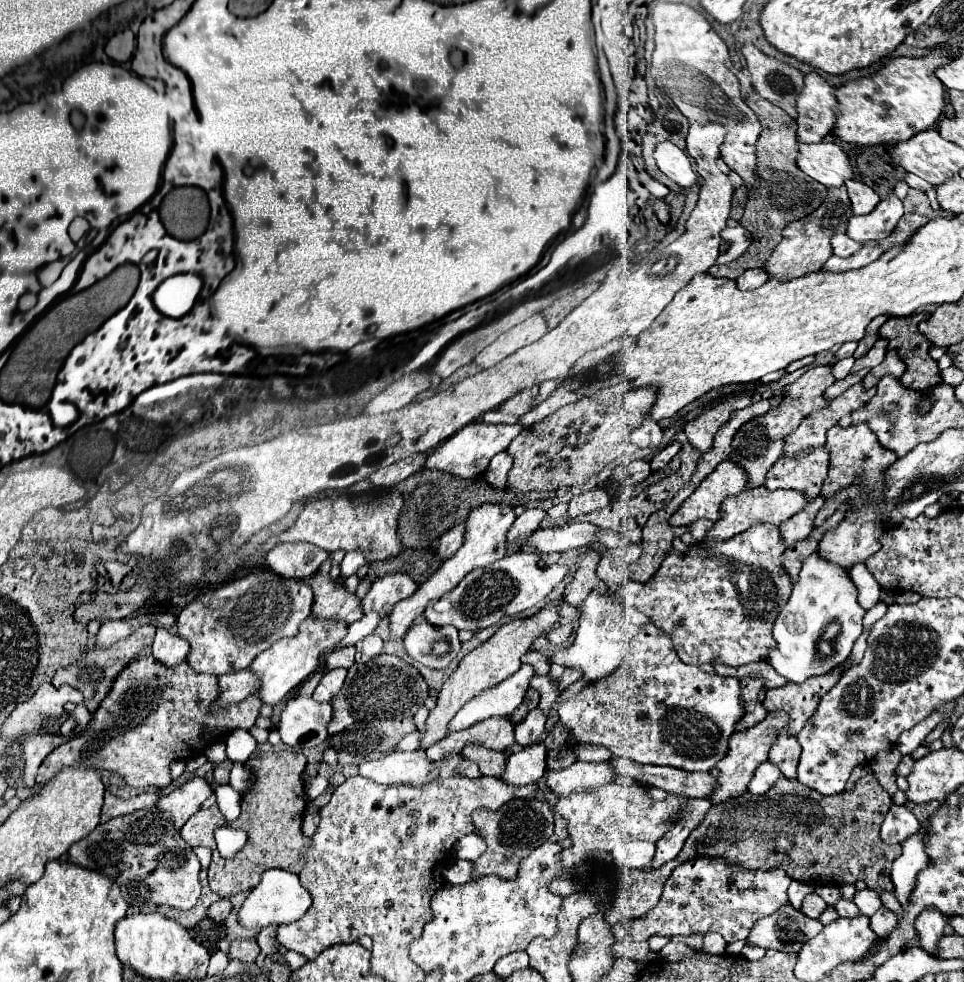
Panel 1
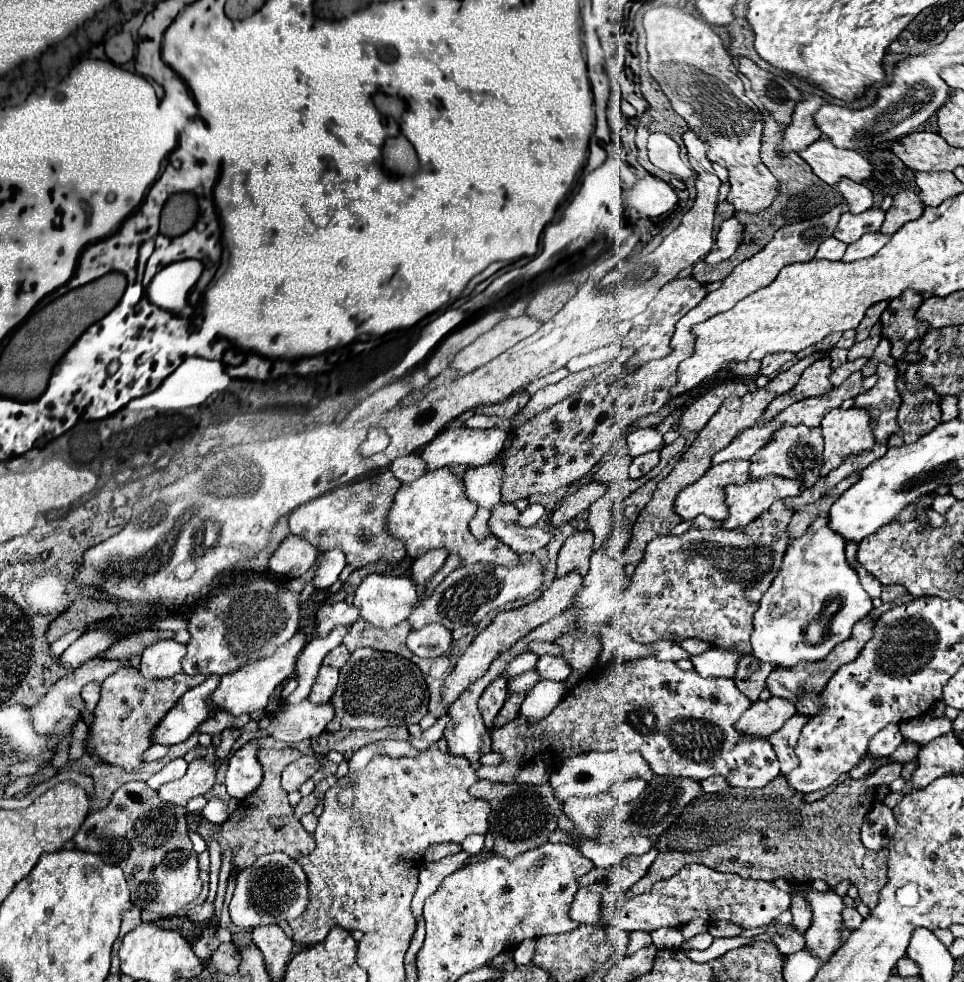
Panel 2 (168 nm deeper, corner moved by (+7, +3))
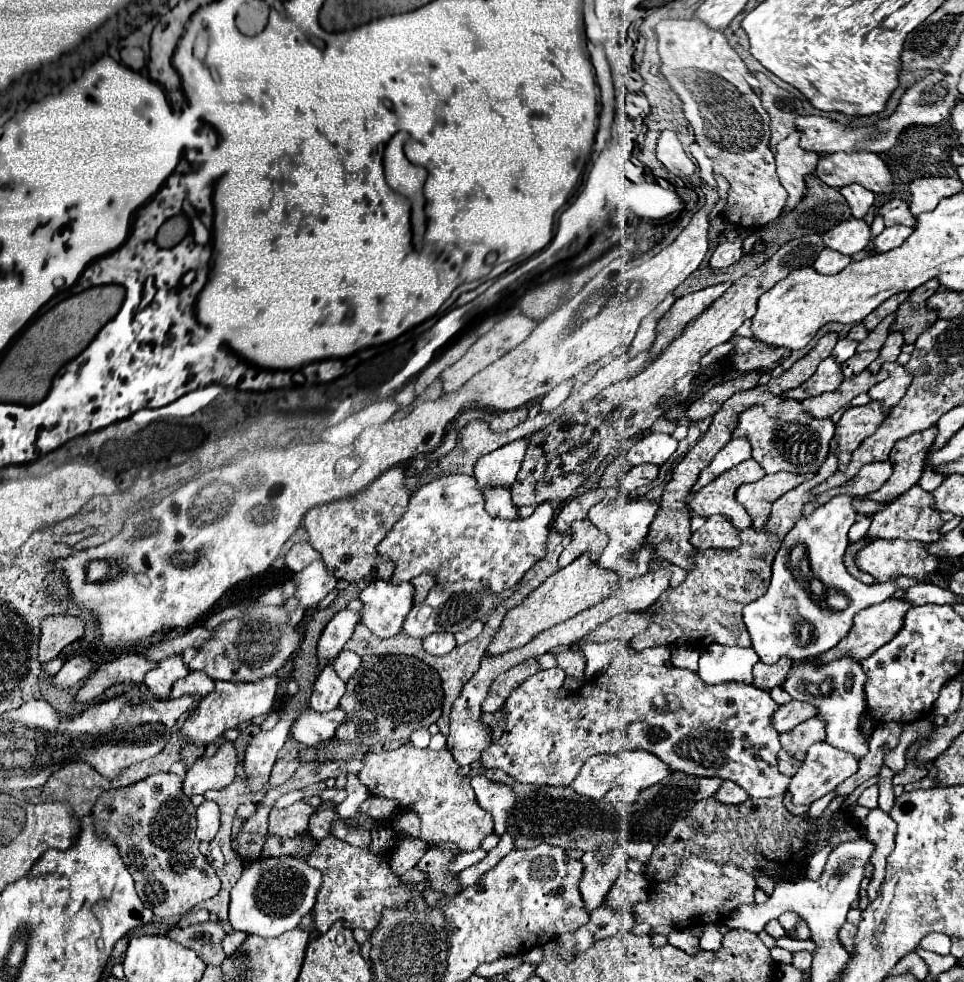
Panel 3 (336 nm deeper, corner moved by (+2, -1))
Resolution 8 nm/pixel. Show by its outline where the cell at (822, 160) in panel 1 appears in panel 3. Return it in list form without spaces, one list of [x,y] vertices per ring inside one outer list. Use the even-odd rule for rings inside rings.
[[[869,151],[823,155],[815,175],[835,189],[859,183],[873,193],[889,195],[893,191],[893,177],[887,163],[877,153]]]

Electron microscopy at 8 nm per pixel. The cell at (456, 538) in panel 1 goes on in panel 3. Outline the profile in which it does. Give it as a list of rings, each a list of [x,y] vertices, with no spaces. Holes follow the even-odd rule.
[[[423,573],[423,575],[415,577],[415,579],[411,579],[411,585],[415,587],[413,605],[419,605],[419,603],[421,603],[421,601],[427,597],[429,589],[435,585],[435,577],[433,577],[433,575],[429,575],[429,573]]]

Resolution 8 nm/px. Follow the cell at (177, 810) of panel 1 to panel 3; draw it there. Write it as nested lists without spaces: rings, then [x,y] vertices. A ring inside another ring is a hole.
[[[225,741],[209,759],[199,757],[185,775],[183,791],[187,797],[203,795],[209,789],[227,787],[235,779],[237,751],[233,741]]]

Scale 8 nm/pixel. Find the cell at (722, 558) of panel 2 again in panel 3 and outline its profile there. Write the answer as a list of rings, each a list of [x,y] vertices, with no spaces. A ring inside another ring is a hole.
[[[833,437],[827,459],[819,467],[817,475],[781,495],[781,499],[773,503],[769,521],[761,531],[753,527],[739,531],[741,547],[737,551],[697,551],[697,555],[693,555],[695,567],[689,571],[687,579],[679,587],[667,589],[665,595],[661,595],[661,609],[653,617],[651,625],[645,633],[635,635],[629,645],[637,651],[657,645],[689,645],[701,651],[701,647],[709,647],[711,643],[749,647],[749,633],[745,631],[745,623],[741,623],[741,611],[747,603],[761,597],[765,587],[769,587],[773,555],[777,553],[777,547],[781,545],[781,539],[785,539],[789,527],[797,521],[797,515],[801,515],[803,505],[811,497],[811,489],[837,471],[835,449],[837,441]]]

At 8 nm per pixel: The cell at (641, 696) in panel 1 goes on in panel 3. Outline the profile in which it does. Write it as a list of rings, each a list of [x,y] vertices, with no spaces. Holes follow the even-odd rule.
[[[667,647],[637,651],[623,661],[613,661],[603,675],[585,681],[581,689],[567,693],[565,697],[557,695],[565,680],[565,672],[559,667],[531,675],[507,697],[503,705],[505,731],[497,743],[481,753],[479,763],[483,767],[503,769],[521,783],[567,787],[579,775],[583,763],[597,753],[645,749],[659,759],[665,759],[673,771],[735,781],[749,797],[775,797],[785,793],[791,779],[777,769],[779,733],[771,725],[771,717],[779,705],[771,695],[749,683],[707,685],[697,673],[673,667],[667,661],[669,655]]]

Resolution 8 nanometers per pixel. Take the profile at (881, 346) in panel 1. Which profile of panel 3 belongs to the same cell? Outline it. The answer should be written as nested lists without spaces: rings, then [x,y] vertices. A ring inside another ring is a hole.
[[[895,315],[885,317],[857,347],[857,351],[879,351],[879,347],[885,343],[887,335],[889,335],[889,327],[895,321]]]

